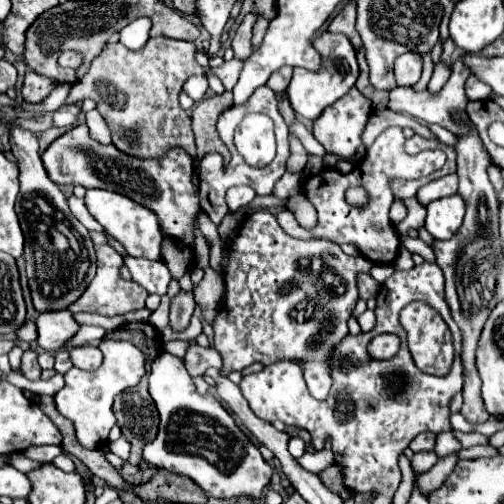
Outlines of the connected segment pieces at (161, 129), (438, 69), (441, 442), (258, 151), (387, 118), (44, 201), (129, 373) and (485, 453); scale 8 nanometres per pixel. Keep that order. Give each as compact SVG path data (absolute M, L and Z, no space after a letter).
M165 37L149 39L146 45L137 51L127 49L121 41L107 43L105 49L101 51L101 55L97 55L93 59L93 63L91 63L89 71L83 75L83 79L79 79L71 87L64 105L67 107L77 101L83 101L83 99L93 99L97 103L97 111L103 115L103 119L109 125L115 147L121 153L127 153L133 157L143 157L143 159L159 159L167 151L183 147L191 157L195 157L195 137L193 137L193 129L191 129L191 117L179 105L179 91L181 91L183 83L191 75L205 75L207 71L205 67L201 67L195 61L195 49L197 49L195 43L171 41Z
M439 61L439 63L435 65L435 71L433 71L433 77L431 77L431 81L429 81L427 91L429 91L429 93L437 93L437 91L441 91L441 87L447 83L449 75L451 75L451 67L449 67L447 63Z
M441 433L437 435L437 445L435 445L435 453L439 457L447 457L451 453L457 453L461 449L461 443L451 435L451 433Z
M247 115L235 131L235 145L249 165L265 167L276 154L273 121L267 115Z
M377 109L377 111L369 117L367 127L365 127L365 131L363 131L363 137L361 137L363 145L369 147L369 145L377 139L377 135L379 135L381 131L385 131L387 127L393 127L393 125L397 125L397 127L411 127L417 135L435 139L435 135L429 133L427 123L423 123L423 121L415 119L415 117L403 115L403 113L393 113L393 111L389 111L389 109Z
M21 127L11 131L11 151L19 163L21 195L15 211L25 235L25 273L37 313L61 311L73 305L95 277L95 249L89 231L73 217L61 189L47 177L37 137Z
M104 338L99 344L99 349L103 353L101 367L91 373L75 367L69 369L63 375L65 387L57 393L57 399L55 399L61 415L73 421L77 441L87 449L101 449L105 445L107 435L115 425L115 415L111 411L115 395L121 393L123 389L135 387L145 375L145 355L131 341L113 341L113 339Z
M477 445L469 449L461 449L457 453L457 459L479 459L479 457L495 457L497 449L491 445Z

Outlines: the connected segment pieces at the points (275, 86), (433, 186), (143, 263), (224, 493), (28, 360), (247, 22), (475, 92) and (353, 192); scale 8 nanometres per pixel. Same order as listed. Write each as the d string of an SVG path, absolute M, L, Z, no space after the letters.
M284 66L279 70L273 72L268 79L266 86L271 88L276 93L285 92L292 78L293 68Z
M445 175L441 179L433 179L427 185L423 185L415 197L421 205L427 207L431 201L453 195L453 193L457 193L457 175Z
M125 257L125 265L127 265L131 277L139 285L143 285L149 293L157 293L157 295L167 293L171 273L163 261L147 261L147 259Z
M161 353L151 365L149 393L159 411L159 433L155 441L145 445L145 461L193 479L207 495L217 499L261 497L271 479L271 465L213 395L197 393L183 359Z
M27 349L27 351L23 353L21 373L23 373L27 379L31 379L31 381L35 381L35 379L41 377L41 367L39 367L39 363L37 363L37 351Z
M255 13L245 15L243 23L239 25L239 29L237 29L235 37L233 37L231 49L235 53L235 59L239 59L239 61L245 61L253 53L253 45L251 45L251 29L253 29L253 25L255 25Z
M470 76L466 81L465 92L470 101L484 101L489 98L491 91L487 83L479 82L475 76Z
M351 187L351 189L347 189L345 199L347 199L349 205L361 209L361 207L365 207L369 203L369 193L363 187Z

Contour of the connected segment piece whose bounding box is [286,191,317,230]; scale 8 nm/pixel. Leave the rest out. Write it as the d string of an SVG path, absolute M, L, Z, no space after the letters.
M303 191L291 197L286 205L295 216L298 223L306 229L312 229L317 224L317 213L313 205L307 200Z

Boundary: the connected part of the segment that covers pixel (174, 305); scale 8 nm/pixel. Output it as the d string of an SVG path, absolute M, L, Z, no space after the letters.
M193 289L191 291L179 291L173 299L171 299L171 315L169 315L169 323L175 331L183 331L189 325L189 319L195 311L197 303L193 297Z

